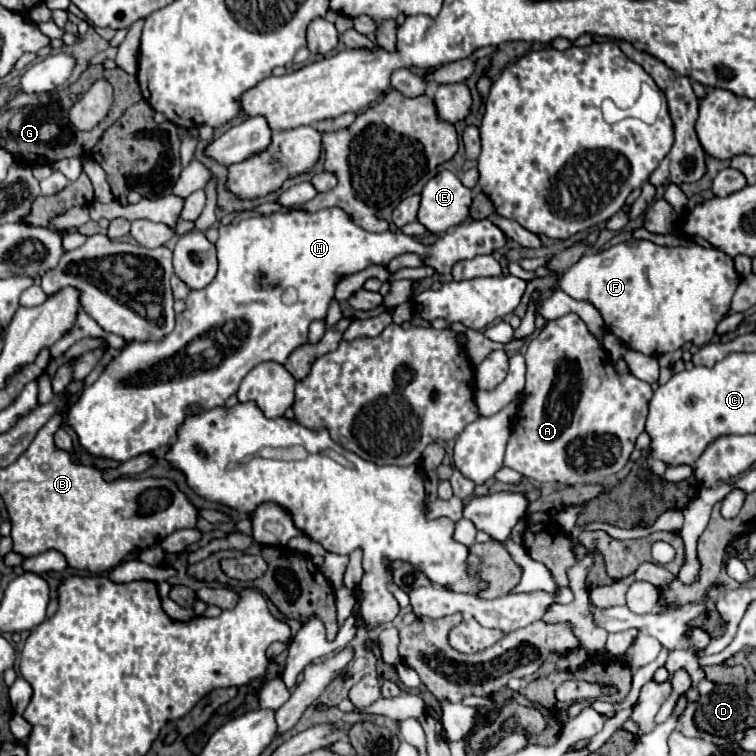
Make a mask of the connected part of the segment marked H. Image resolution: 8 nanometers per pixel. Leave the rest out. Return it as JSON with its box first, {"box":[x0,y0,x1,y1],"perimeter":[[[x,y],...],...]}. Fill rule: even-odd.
{"box":[67,208,505,462],"perimeter":[[[293,208],[291,212],[273,212],[269,216],[253,216],[243,218],[227,226],[219,226],[217,240],[217,258],[219,270],[217,276],[201,290],[191,290],[185,298],[187,308],[177,314],[175,330],[161,340],[145,340],[133,342],[125,348],[117,358],[109,362],[97,382],[87,386],[81,396],[67,408],[67,424],[77,434],[79,446],[97,458],[111,458],[117,462],[131,460],[139,454],[151,452],[159,446],[165,446],[173,440],[177,426],[185,418],[185,410],[191,404],[201,406],[221,406],[225,400],[237,392],[241,378],[253,370],[253,366],[273,360],[285,364],[285,358],[301,344],[307,342],[309,324],[317,318],[325,318],[329,302],[335,294],[335,284],[341,276],[355,274],[371,264],[387,266],[393,258],[415,252],[425,258],[427,266],[433,266],[437,274],[449,274],[453,264],[465,258],[475,258],[479,254],[493,254],[495,250],[505,246],[505,234],[493,226],[489,220],[481,222],[463,222],[451,228],[443,238],[439,238],[433,246],[423,246],[415,238],[403,232],[367,232],[357,226],[345,210],[341,208],[323,208],[319,212],[305,212],[301,208]],[[293,290],[295,298],[285,302],[285,294]],[[211,330],[219,330],[219,350],[215,358],[197,358],[199,350],[187,350],[189,342],[211,334]]]}

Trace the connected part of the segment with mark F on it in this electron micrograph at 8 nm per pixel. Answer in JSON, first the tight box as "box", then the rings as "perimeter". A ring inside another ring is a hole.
{"box":[559,240,739,356],"perimeter":[[[631,240],[593,256],[585,254],[561,274],[559,286],[575,300],[589,300],[601,312],[607,330],[619,336],[627,348],[647,356],[661,356],[675,352],[687,342],[703,346],[713,340],[715,328],[729,310],[731,296],[739,286],[739,274],[733,268],[733,260],[713,248],[701,248],[697,244],[689,248],[665,248],[649,240]]]}

